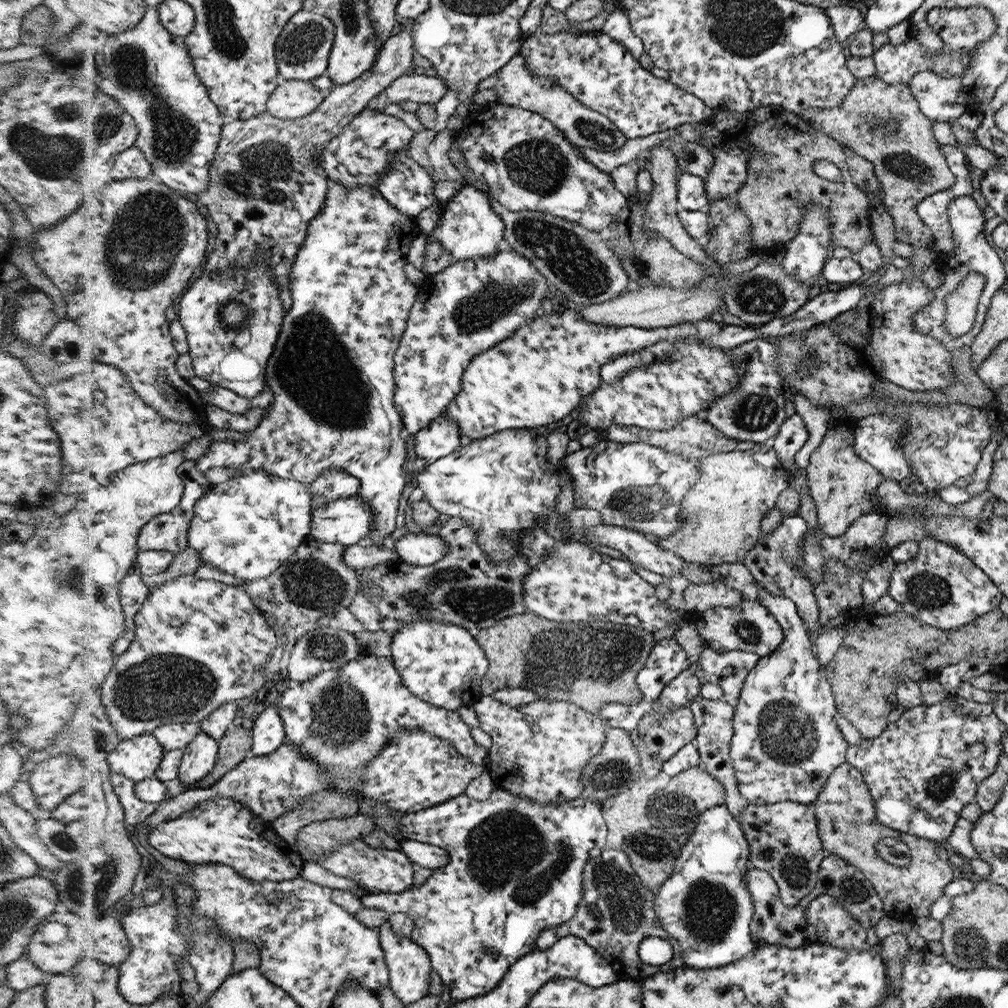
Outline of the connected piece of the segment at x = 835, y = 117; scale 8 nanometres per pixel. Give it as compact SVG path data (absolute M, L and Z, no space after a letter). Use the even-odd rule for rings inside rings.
M875 75L856 78L855 86L839 106L808 108L801 117L874 164L874 175L884 189L885 208L893 218L897 244L911 244L913 247L934 245L933 232L919 217L917 207L932 194L952 188L955 177L933 135L934 121L922 114L907 85L886 84ZM889 120L898 123L898 134L885 132L884 125Z

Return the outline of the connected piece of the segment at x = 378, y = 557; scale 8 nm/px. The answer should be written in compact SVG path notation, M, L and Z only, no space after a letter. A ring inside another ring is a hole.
M356 543L343 550L342 560L346 566L360 572L380 563L399 560L399 554L393 549L393 545L373 544L364 547Z

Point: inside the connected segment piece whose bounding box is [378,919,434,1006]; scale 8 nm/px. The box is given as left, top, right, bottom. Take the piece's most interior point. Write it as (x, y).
(410, 966)

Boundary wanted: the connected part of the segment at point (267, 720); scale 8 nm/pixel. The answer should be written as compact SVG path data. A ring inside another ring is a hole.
M280 703L271 704L255 724L253 752L258 755L272 755L287 744L287 724Z

